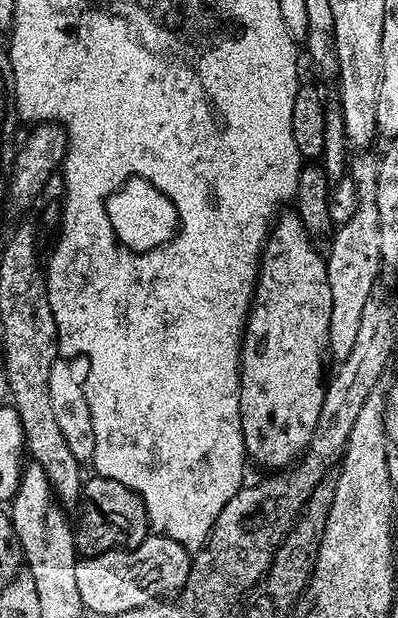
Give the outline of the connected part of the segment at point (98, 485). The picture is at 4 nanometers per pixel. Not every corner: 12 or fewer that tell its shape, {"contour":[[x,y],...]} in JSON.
{"contour":[[83,482],[80,554],[139,545],[147,508],[125,483]]}

